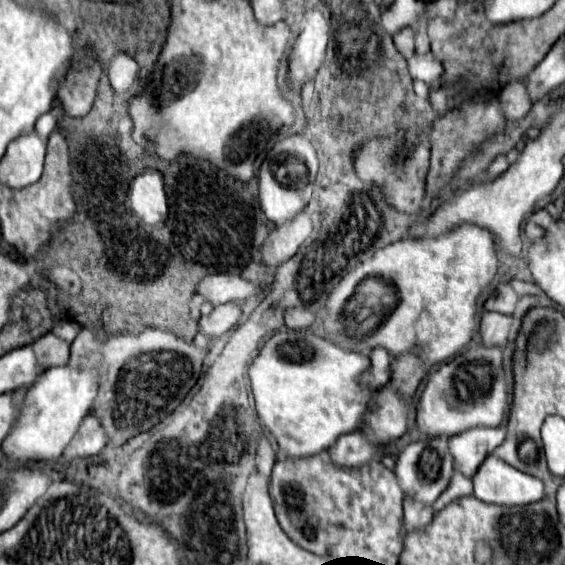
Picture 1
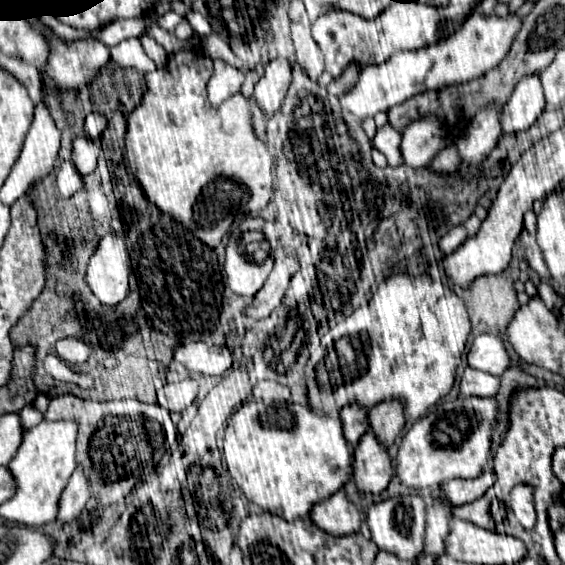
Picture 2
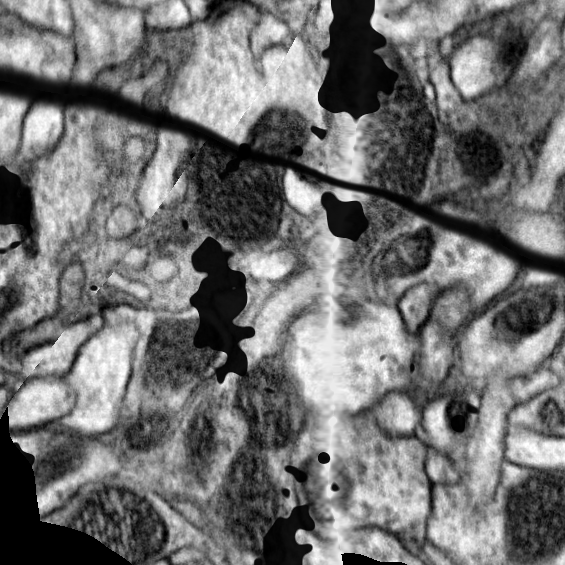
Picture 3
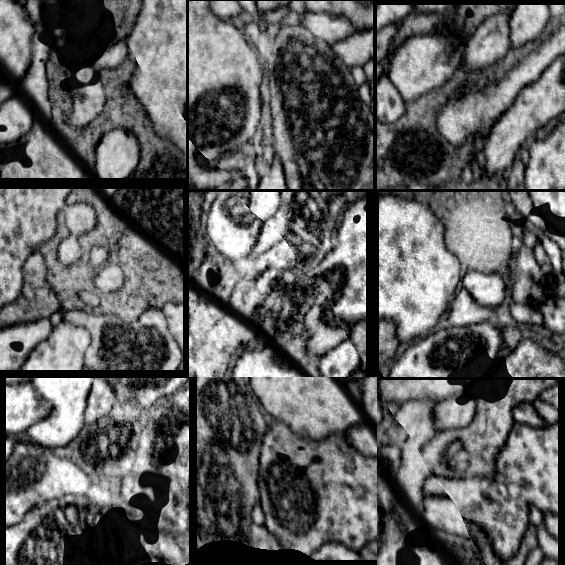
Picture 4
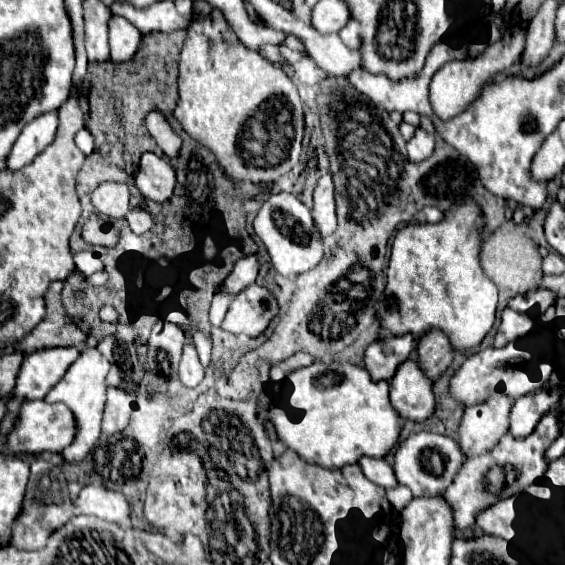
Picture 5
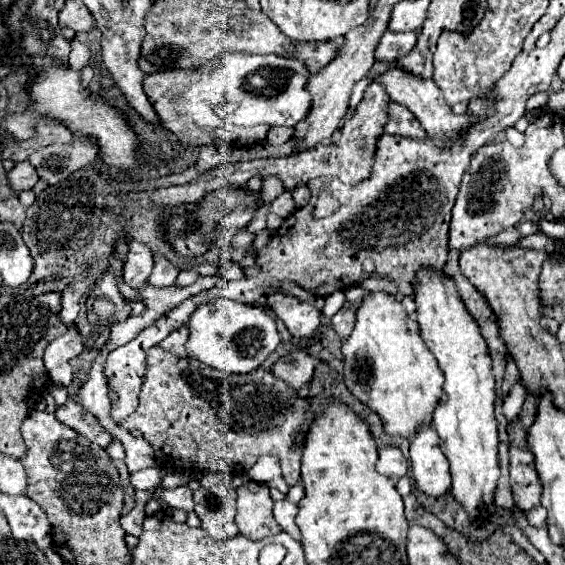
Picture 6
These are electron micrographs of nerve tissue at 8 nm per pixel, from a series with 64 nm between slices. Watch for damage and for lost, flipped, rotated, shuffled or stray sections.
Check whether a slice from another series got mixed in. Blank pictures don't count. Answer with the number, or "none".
6

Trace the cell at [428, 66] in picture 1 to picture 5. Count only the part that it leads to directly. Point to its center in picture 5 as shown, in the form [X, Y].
[419, 149]

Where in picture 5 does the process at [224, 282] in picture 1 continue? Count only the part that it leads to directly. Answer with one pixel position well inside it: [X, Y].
[249, 315]

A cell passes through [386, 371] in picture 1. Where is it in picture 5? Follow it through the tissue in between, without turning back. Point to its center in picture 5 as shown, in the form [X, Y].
[387, 353]

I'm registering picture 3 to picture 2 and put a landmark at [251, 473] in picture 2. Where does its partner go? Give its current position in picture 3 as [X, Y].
[309, 380]

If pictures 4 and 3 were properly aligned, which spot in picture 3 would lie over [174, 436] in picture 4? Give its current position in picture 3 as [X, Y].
[214, 422]

